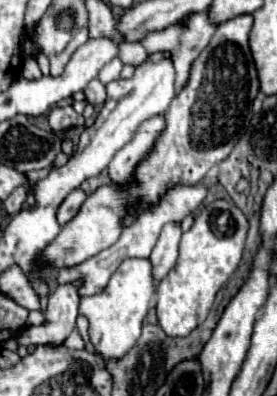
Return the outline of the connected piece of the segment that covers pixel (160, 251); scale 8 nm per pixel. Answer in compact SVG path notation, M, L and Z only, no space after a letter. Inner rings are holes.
M168 224L164 226L158 244L154 246L150 254L152 262L152 278L156 278L156 284L168 274L168 270L174 268L176 258L178 258L178 244L180 244L180 224Z

